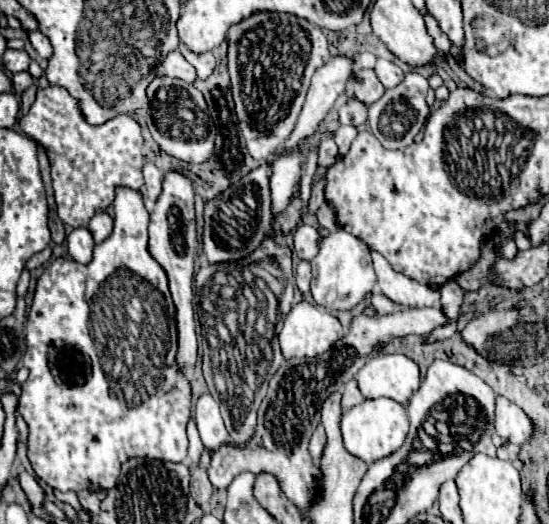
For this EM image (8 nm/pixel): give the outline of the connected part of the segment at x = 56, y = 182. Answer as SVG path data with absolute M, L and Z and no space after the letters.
M49 86L37 92L37 100L33 102L31 110L21 118L21 130L47 148L51 160L55 200L57 200L57 192L115 192L115 186L129 186L135 190L143 186L143 174L141 174L145 164L143 136L139 124L131 116L115 116L103 126L91 126L81 116L77 108L77 100L71 98L65 88Z

